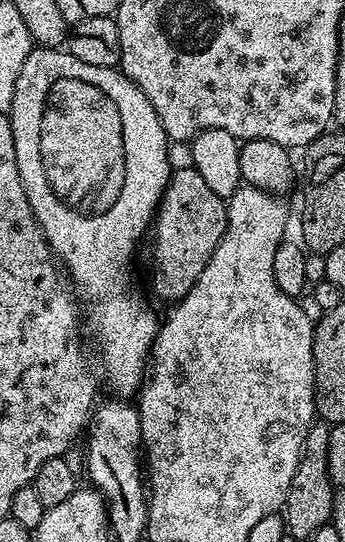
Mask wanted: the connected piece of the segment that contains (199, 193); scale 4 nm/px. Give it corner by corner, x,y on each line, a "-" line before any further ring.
193,167
170,175
151,225
153,264
157,267
153,272
153,292
159,299
176,302
187,295
199,274
203,274
203,266
211,262
211,254
215,254
215,246
219,246
227,230
228,213
226,197
210,190

